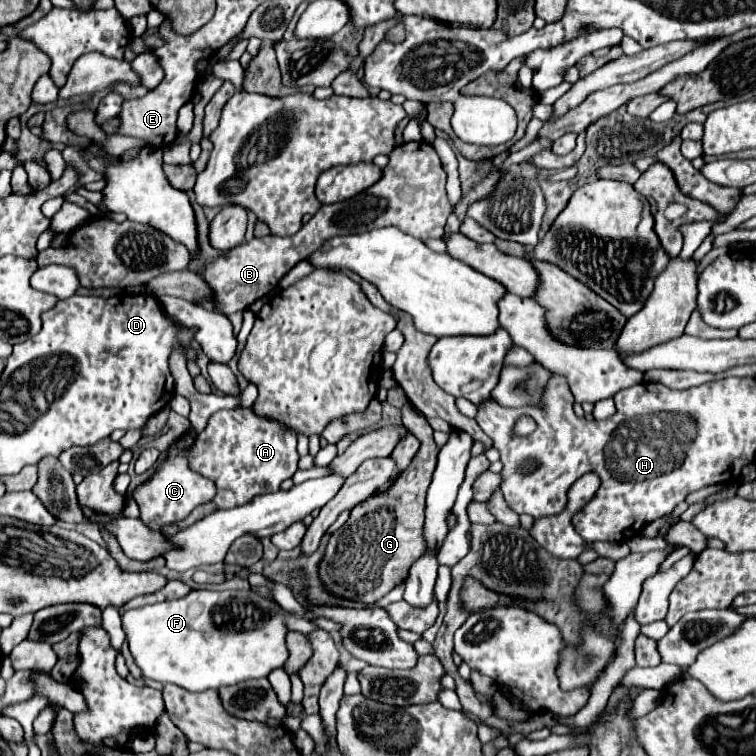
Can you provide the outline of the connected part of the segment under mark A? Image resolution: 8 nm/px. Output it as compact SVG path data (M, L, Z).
M243 408L243 410L219 410L209 418L207 428L195 438L191 446L191 466L193 470L205 474L211 478L217 486L217 498L213 502L223 510L245 506L251 502L257 494L269 494L273 490L279 490L281 482L291 478L297 470L299 454L297 454L297 434L283 426L277 420L257 416L253 408Z

